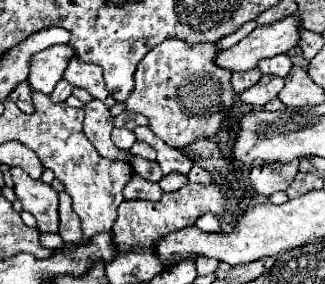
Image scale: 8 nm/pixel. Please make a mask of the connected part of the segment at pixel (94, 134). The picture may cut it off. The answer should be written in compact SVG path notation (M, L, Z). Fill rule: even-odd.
M93 99L85 105L85 135L87 139L95 145L95 149L99 151L99 155L111 159L111 161L125 161L131 163L133 153L123 153L121 149L117 149L111 141L111 131L113 131L113 115L109 113L109 109Z

